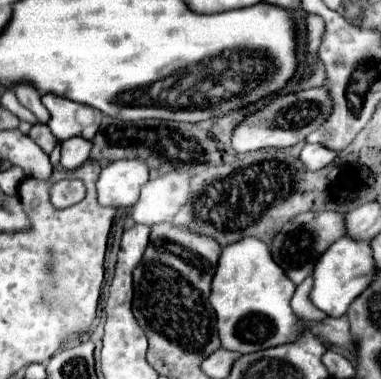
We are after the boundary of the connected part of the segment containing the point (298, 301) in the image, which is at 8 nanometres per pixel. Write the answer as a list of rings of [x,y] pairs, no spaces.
[[[306,277],[306,281],[302,281],[298,287],[296,287],[296,293],[290,301],[290,307],[294,311],[294,315],[300,319],[300,321],[322,321],[326,319],[328,315],[322,313],[320,309],[316,309],[310,299],[308,299],[308,293],[310,293],[310,287],[312,287],[312,277]]]

